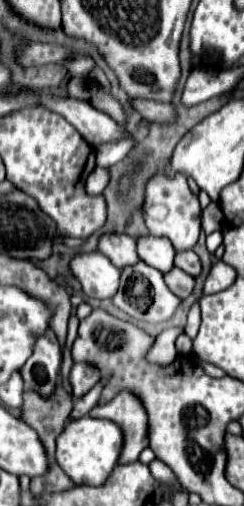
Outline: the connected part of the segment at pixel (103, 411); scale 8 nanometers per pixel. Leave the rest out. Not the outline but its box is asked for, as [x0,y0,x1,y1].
[89,391,147,465]

